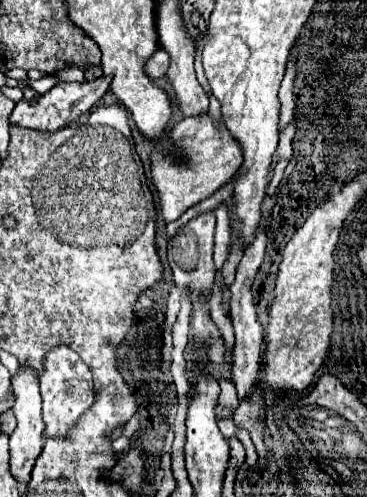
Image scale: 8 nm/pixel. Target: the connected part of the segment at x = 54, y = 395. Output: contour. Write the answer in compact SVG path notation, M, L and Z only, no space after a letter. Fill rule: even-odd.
M54 346L52 352L46 354L44 358L44 370L40 374L40 394L42 394L42 418L46 424L44 436L68 440L68 432L76 428L76 422L82 418L86 410L92 408L96 398L90 366L86 366L70 346Z

